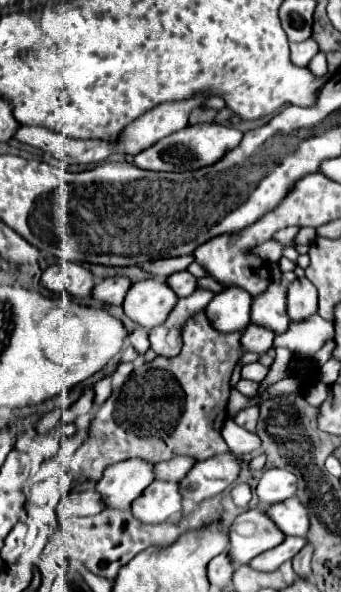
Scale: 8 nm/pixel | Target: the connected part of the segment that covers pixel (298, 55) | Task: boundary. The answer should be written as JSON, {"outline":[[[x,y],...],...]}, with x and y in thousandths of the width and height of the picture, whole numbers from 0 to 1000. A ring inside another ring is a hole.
{"outline":[[[915,63],[880,73],[853,71],[850,79],[856,79],[856,106],[874,113],[897,113],[909,100],[938,86],[933,73]]]}

